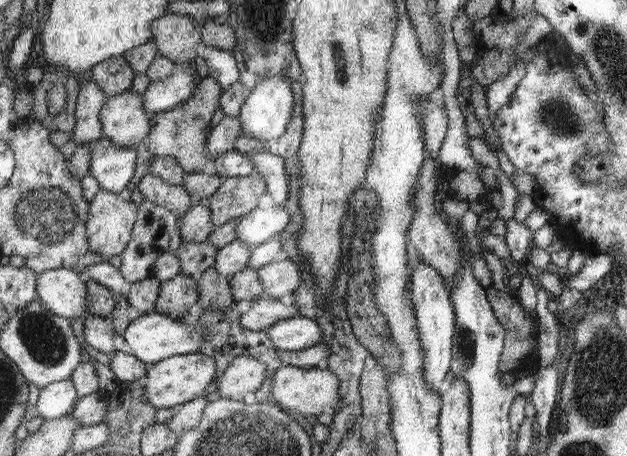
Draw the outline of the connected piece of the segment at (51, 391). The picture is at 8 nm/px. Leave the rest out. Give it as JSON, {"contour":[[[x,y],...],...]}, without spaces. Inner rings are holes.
{"contour":[[[70,380],[52,382],[40,388],[35,410],[44,420],[61,418],[72,412],[78,398]]]}

